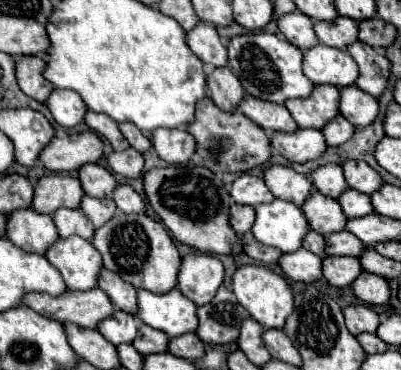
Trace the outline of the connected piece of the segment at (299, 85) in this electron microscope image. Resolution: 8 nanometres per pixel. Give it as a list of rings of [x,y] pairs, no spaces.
[[[248,33],[230,39],[228,67],[240,79],[244,91],[256,99],[270,103],[286,103],[288,99],[304,99],[314,91],[314,83],[302,71],[302,51],[280,35]]]

